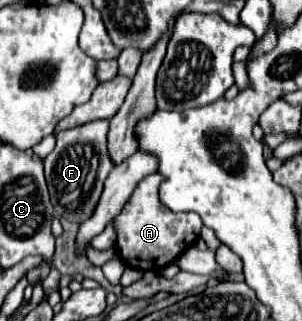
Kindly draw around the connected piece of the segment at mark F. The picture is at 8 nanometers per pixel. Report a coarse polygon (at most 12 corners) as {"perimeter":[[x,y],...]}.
{"perimeter":[[109,121],[55,135],[45,161],[59,217],[93,213],[113,169]]}

